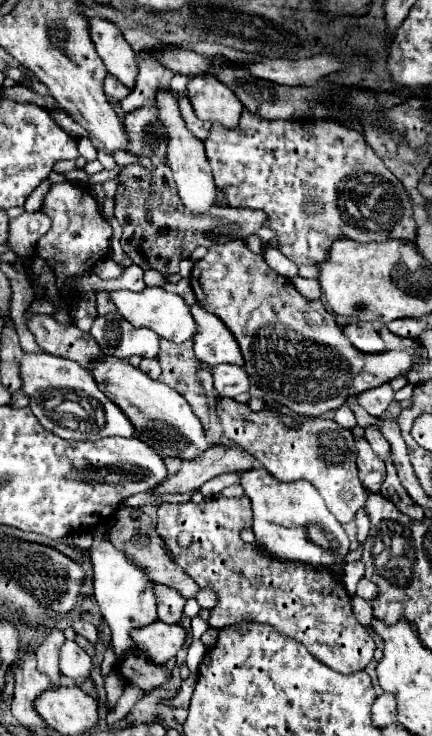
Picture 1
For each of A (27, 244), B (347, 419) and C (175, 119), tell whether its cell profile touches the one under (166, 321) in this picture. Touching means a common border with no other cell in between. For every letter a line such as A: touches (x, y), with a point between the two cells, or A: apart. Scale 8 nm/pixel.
A: apart
B: apart
C: apart

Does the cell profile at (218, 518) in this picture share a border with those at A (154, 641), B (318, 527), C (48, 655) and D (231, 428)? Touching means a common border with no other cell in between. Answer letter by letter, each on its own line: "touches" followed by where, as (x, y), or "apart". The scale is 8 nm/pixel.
A: apart
B: touches (288, 561)
C: apart
D: apart

